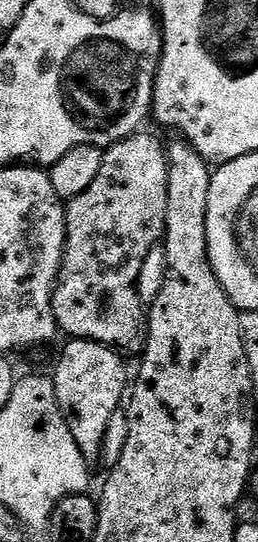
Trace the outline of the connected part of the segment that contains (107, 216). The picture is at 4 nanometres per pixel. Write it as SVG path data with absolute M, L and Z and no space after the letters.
M140 131L138 133L133 133L131 136L121 139L115 145L106 146L103 158L101 159L101 171L97 171L97 179L93 179L93 184L90 185L85 191L81 191L81 195L70 198L66 202L65 208L67 211L67 238L65 239L65 251L63 252L63 266L59 269L59 277L55 280L55 290L53 291L53 315L55 316L55 321L59 325L59 333L65 335L68 338L74 339L76 341L96 341L102 345L110 345L112 349L116 351L124 351L123 349L128 349L129 352L138 354L142 350L145 344L145 306L143 300L137 295L137 275L141 275L141 267L145 264L145 258L149 256L149 251L153 251L153 247L160 244L164 240L167 224L165 223L165 215L167 214L167 208L169 207L169 167L167 166L167 150L165 148L164 142L159 142L157 138L151 133L146 133L146 131Z

